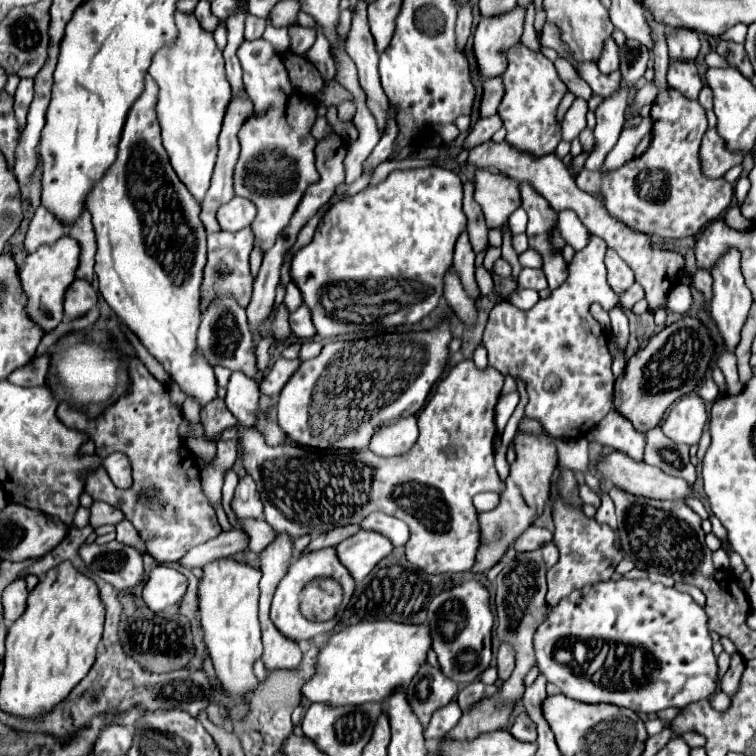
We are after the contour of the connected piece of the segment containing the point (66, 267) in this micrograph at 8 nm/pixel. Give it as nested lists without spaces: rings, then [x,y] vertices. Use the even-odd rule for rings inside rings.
[[[62,236],[52,246],[40,246],[36,252],[26,256],[24,266],[20,268],[20,284],[26,294],[26,314],[28,318],[38,324],[44,332],[54,330],[62,322],[62,296],[64,290],[74,280],[74,270],[78,266],[78,242],[70,236]]]

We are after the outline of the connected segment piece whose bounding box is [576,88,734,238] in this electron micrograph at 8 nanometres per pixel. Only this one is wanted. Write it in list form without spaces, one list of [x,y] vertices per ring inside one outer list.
[[[668,88],[654,100],[650,116],[654,120],[652,142],[642,156],[608,172],[582,170],[576,184],[588,194],[600,194],[608,212],[630,228],[660,238],[694,236],[702,226],[716,220],[734,196],[730,182],[708,178],[702,172],[700,142],[706,132],[706,112],[698,100],[688,100],[682,92]]]

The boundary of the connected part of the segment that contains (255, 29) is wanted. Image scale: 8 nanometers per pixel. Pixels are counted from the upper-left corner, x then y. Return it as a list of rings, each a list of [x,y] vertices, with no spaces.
[[[248,16],[248,20],[246,20],[246,32],[244,32],[244,38],[246,38],[246,40],[258,40],[258,38],[262,38],[264,30],[266,30],[266,20],[264,20],[264,18]]]

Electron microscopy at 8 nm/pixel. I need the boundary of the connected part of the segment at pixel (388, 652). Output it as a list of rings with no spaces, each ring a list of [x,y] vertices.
[[[358,622],[340,632],[334,632],[318,652],[316,672],[302,686],[302,694],[310,702],[346,706],[382,702],[394,688],[406,688],[416,674],[416,668],[426,662],[430,648],[428,626],[424,624],[396,624],[384,622]]]

